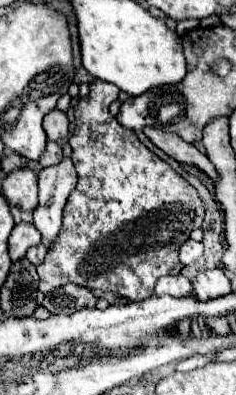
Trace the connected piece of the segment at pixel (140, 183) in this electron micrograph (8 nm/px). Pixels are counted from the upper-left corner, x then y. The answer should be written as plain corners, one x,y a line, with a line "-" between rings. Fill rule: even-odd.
93,80
89,86
89,98
79,100
75,108
77,126
69,140
73,148
71,160
77,168
79,182
63,208
61,232
55,242
51,242
45,260
37,266
39,290
47,294
71,282
89,290
113,292
137,302
153,294
155,282
161,276
181,272
183,266
179,264
177,252
179,246
189,240
191,230
201,226
203,202
185,178
181,178
167,162
147,150
133,130
123,128
117,118
109,114
109,104
117,100
119,88
103,80

